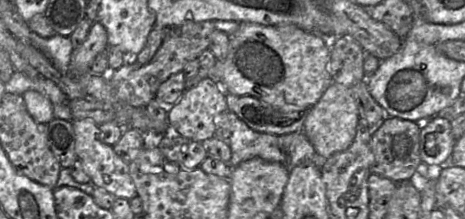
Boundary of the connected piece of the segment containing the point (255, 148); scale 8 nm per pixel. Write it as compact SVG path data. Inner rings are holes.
M227 110L227 114L231 124L231 136L228 140L232 154L228 164L231 168L236 167L241 162L250 160L254 157L259 157L269 162L281 163L288 172L291 172L296 166L301 164L313 164L321 170L325 160L328 159L319 156L315 152L314 147L303 131L281 136L260 133L251 129L246 123L239 119L234 112Z

